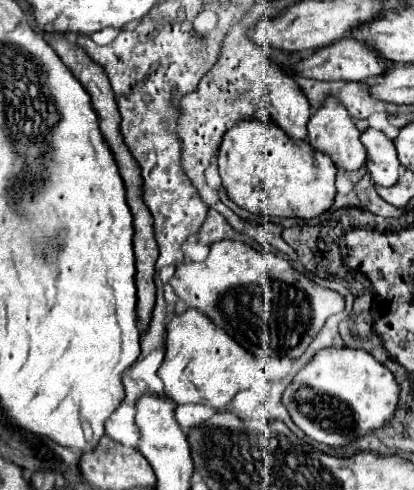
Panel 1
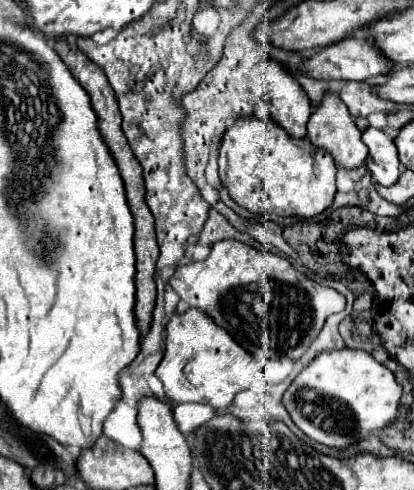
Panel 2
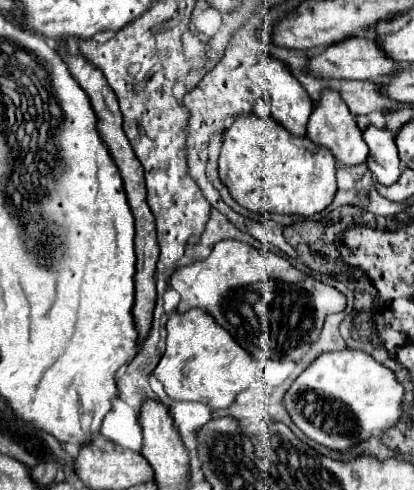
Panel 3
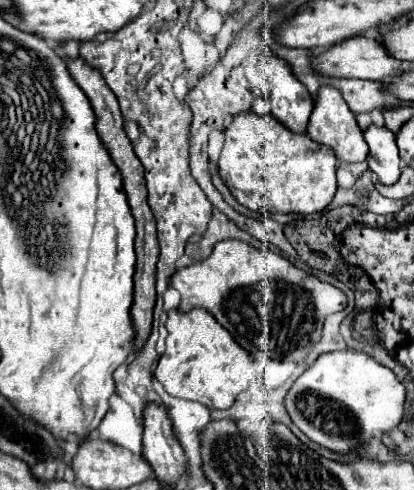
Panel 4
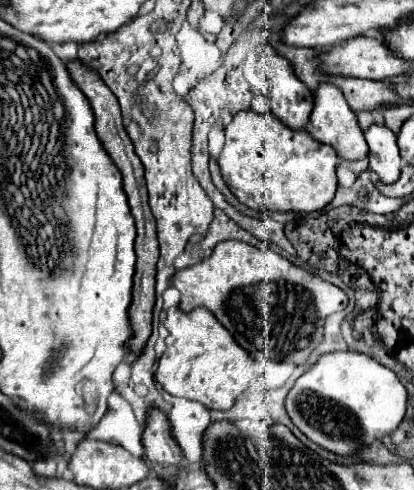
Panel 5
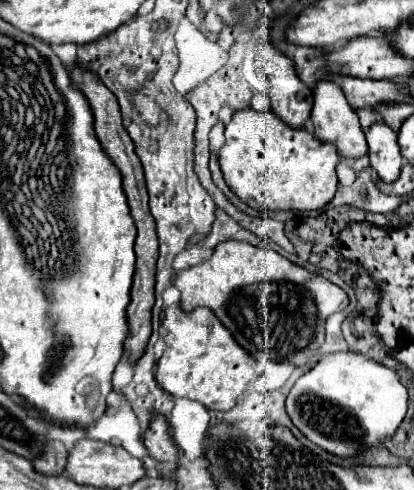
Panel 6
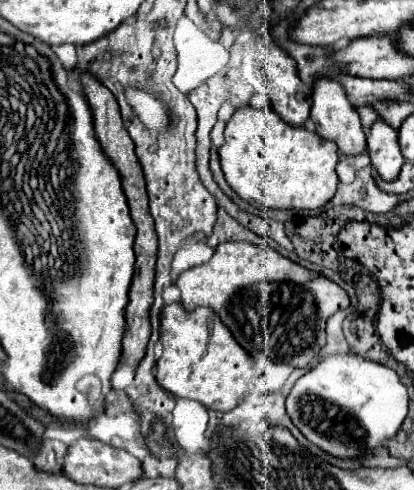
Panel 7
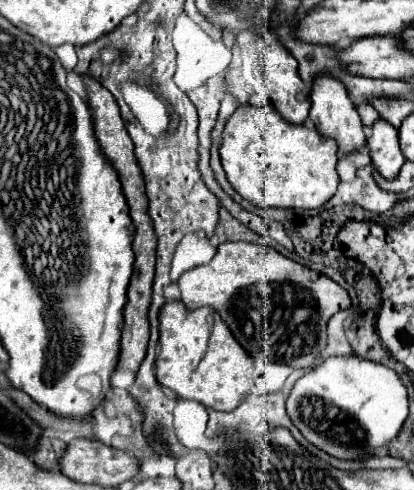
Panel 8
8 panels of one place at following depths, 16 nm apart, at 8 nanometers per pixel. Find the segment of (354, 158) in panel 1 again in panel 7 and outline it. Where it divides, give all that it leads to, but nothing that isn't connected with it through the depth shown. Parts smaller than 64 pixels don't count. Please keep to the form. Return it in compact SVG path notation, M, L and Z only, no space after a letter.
M316 78L312 84L312 110L310 110L310 120L318 136L326 140L334 140L338 144L338 150L342 154L354 156L360 154L366 148L366 134L360 124L360 116L352 102L348 100L344 86L332 78Z

